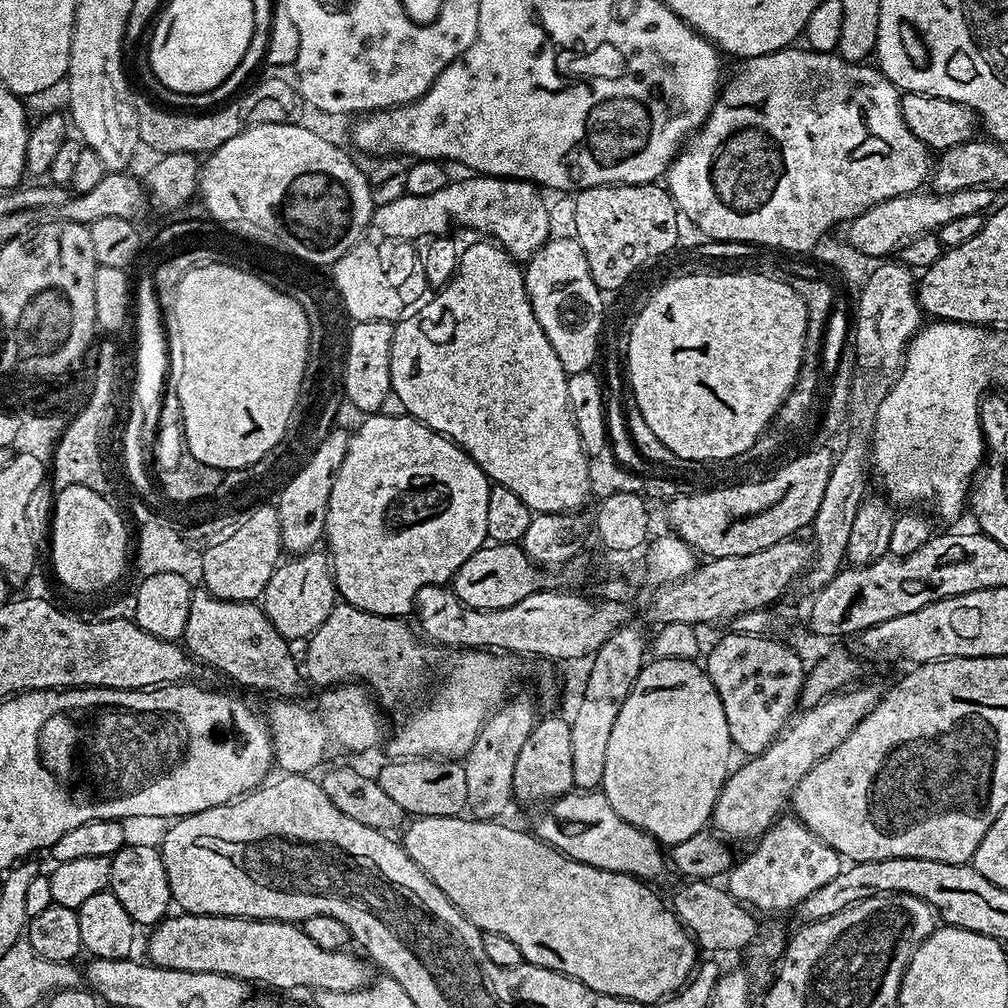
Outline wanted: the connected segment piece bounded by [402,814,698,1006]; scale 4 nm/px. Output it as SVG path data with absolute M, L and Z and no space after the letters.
M461 814L446 818L418 816L411 823L403 829L405 832L404 836L402 835L406 854L410 854L410 858L414 858L414 862L418 862L418 866L434 881L438 890L442 890L442 894L446 894L446 898L450 898L450 902L454 902L454 906L458 906L460 913L475 928L480 929L481 933L501 932L506 934L506 938L510 938L510 942L514 942L514 946L518 946L518 950L522 950L527 963L537 964L543 968L566 974L570 978L590 986L590 990L598 990L602 994L610 994L623 1000L636 1000L641 1006L655 1005L656 1001L672 995L673 992L683 988L688 983L688 977L692 975L698 963L698 955L696 956L698 945L671 907L664 905L663 908L660 905L659 898L648 889L651 887L645 881L637 880L634 876L627 876L625 872L611 872L594 866L586 866L582 862L562 854L546 841L538 839L531 831L523 832L520 828L511 828L510 825L500 824L504 822L496 820L477 820Z

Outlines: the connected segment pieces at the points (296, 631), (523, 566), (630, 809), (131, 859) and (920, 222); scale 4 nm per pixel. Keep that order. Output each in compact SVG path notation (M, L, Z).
M320 550L301 552L277 564L262 597L265 614L278 634L282 634L289 642L307 641L308 637L316 633L318 626L330 618L337 603L338 593L336 579L332 577L332 565L329 557Z
M488 542L483 548L470 554L466 562L462 562L462 566L450 581L450 587L467 608L502 610L506 606L514 606L514 602L522 602L522 598L530 594L541 591L545 587L543 575L545 576L545 573L533 564L520 544Z
M652 658L645 663L643 670L638 674L636 684L630 690L630 694L622 702L618 710L618 719L614 721L614 730L610 730L610 746L606 750L606 774L602 774L602 791L604 796L614 806L614 814L626 822L630 822L635 828L642 829L652 836L661 845L671 846L694 834L705 831L709 827L712 819L712 811L718 802L718 794L722 786L728 780L732 752L734 745L730 738L730 726L726 726L726 710L722 710L722 702L718 698L718 690L710 682L707 671L703 667L696 665L695 659L679 660L678 658Z
M125 843L124 847L111 856L110 882L108 888L122 902L126 914L137 926L155 926L169 915L173 907L170 894L170 878L166 878L166 866L159 847L153 844Z
M985 186L967 188L957 192L917 190L908 193L907 196L895 196L874 205L873 208L866 210L858 218L849 220L846 225L846 231L848 231L846 241L866 257L891 257L888 255L892 251L893 255L907 240L913 240L927 232L936 232L942 226L946 226L946 222L954 222L954 218L962 218L966 214L987 213L993 207L992 191L991 187Z

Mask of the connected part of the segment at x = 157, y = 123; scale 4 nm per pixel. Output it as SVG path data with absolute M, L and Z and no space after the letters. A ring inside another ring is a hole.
M272 76L261 82L257 88L249 90L245 96L232 100L221 112L204 112L201 116L191 116L188 112L167 112L155 108L144 96L137 95L134 103L138 114L140 143L146 149L153 148L156 154L169 152L194 152L207 154L214 151L222 142L230 142L234 134L259 124L295 124L296 116L302 109L302 101L293 85L280 76Z

